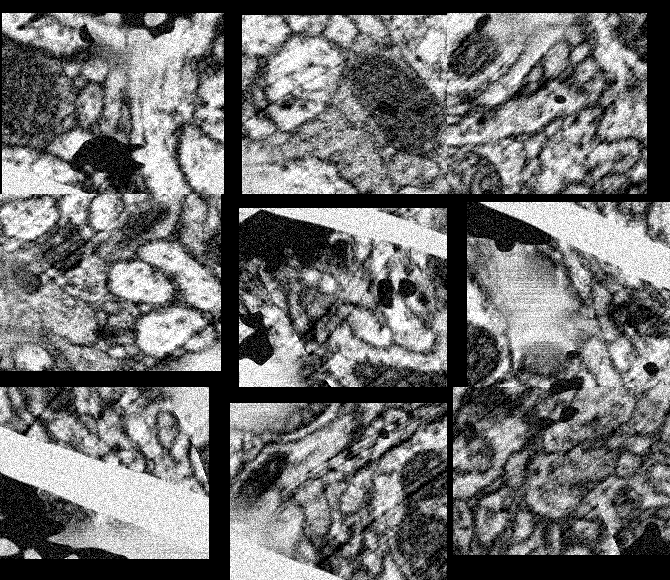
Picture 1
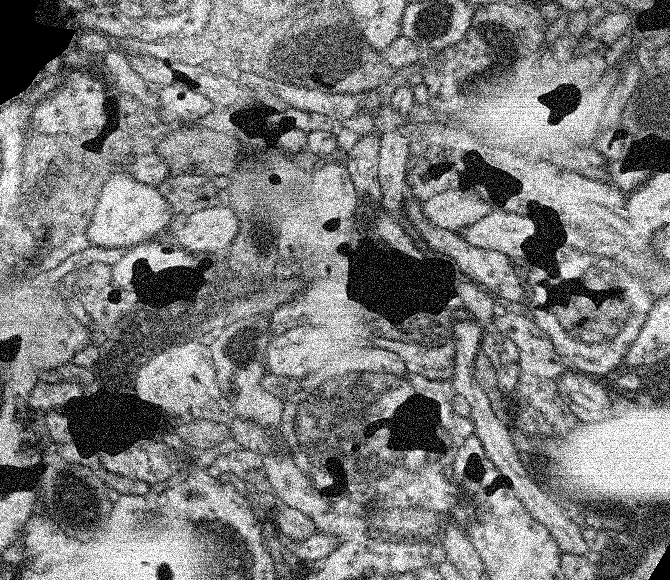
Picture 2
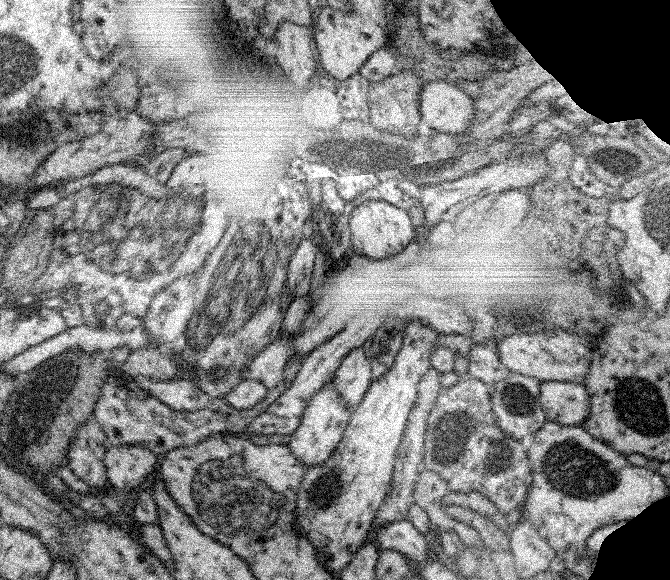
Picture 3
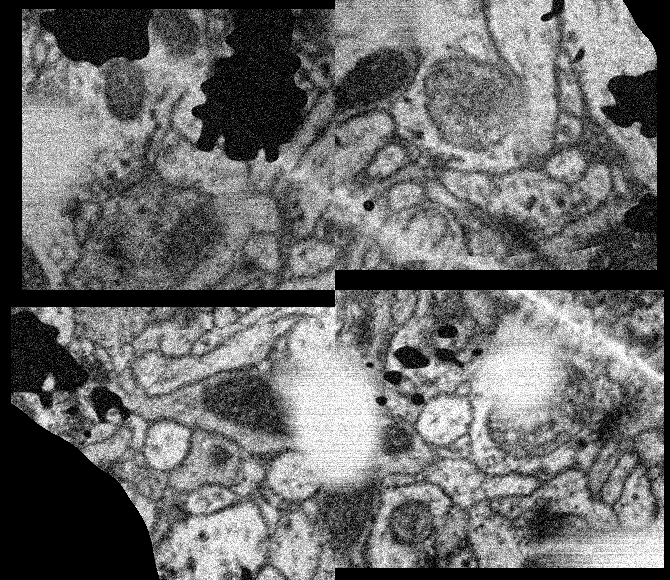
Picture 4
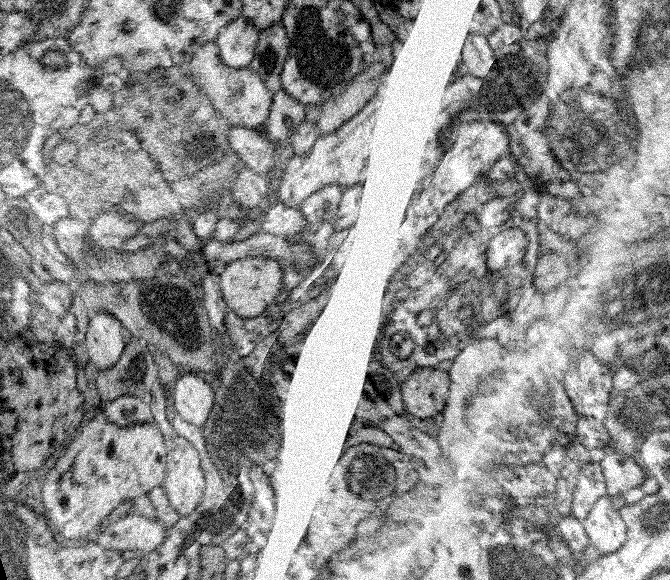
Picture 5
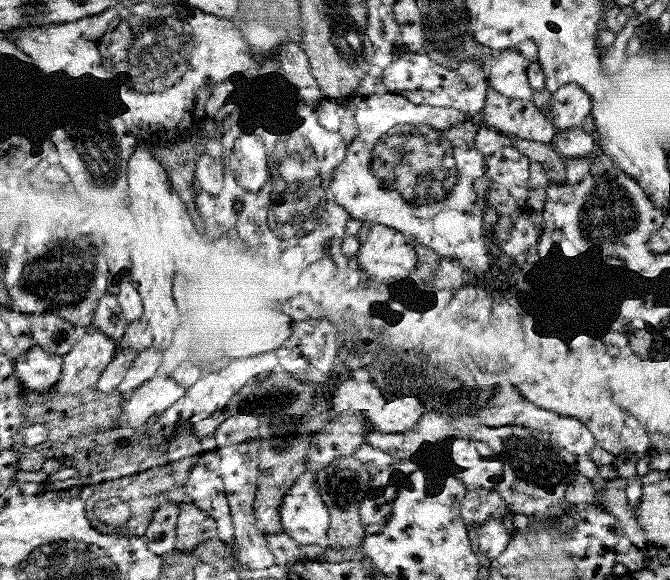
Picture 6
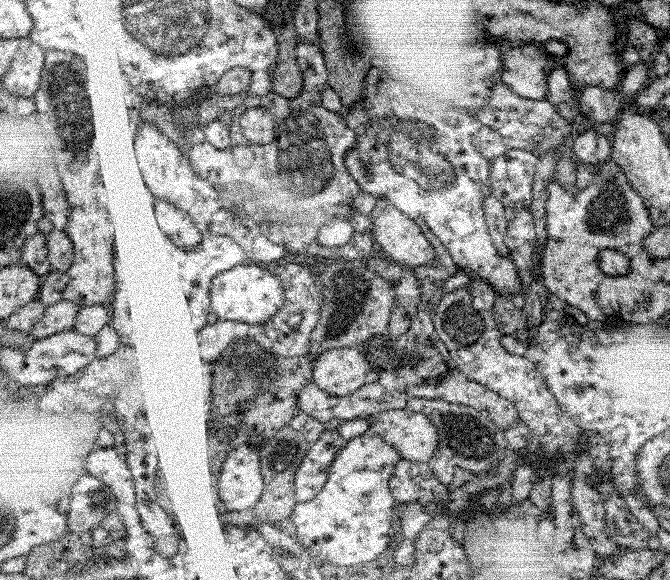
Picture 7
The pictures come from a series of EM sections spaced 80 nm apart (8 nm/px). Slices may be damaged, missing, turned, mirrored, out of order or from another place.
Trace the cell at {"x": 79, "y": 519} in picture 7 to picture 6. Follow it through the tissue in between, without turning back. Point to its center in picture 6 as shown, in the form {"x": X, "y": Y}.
{"x": 193, "y": 527}

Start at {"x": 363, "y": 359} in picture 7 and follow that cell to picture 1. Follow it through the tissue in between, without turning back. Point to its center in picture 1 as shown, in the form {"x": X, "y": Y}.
{"x": 134, "y": 280}

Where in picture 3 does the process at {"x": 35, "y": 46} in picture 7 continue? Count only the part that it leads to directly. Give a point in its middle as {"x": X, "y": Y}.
{"x": 403, "y": 535}

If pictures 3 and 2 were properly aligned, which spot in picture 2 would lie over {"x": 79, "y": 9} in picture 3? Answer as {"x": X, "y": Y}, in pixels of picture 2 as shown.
{"x": 152, "y": 488}

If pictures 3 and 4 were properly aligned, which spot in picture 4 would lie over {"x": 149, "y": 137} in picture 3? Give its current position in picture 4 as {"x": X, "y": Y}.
{"x": 457, "y": 474}

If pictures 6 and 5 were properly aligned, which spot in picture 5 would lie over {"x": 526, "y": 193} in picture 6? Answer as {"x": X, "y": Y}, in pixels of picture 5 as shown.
{"x": 523, "y": 500}

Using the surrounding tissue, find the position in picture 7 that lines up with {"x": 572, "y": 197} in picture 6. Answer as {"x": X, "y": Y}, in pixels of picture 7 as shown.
{"x": 575, "y": 197}

